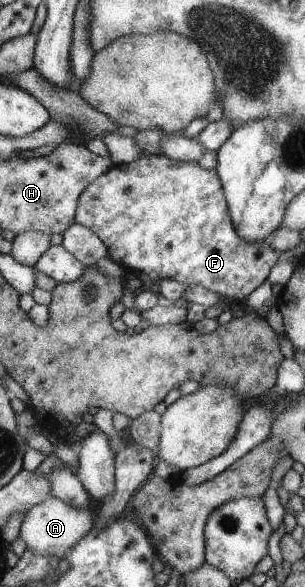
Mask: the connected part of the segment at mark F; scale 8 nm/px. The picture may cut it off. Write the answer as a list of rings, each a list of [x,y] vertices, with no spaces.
[[[156,154],[149,156],[142,156],[137,160],[131,161],[127,164],[114,165],[102,175],[96,177],[92,183],[88,184],[83,189],[83,193],[79,196],[78,207],[75,209],[74,223],[80,224],[91,229],[103,241],[104,247],[108,253],[107,257],[116,262],[122,270],[126,273],[132,273],[138,278],[142,284],[152,282],[158,283],[159,279],[174,279],[178,283],[183,283],[185,286],[194,284],[202,286],[204,289],[209,289],[212,293],[217,293],[222,297],[228,299],[240,300],[248,297],[250,293],[254,292],[256,288],[266,279],[270,272],[271,267],[276,263],[279,253],[274,251],[268,241],[258,240],[255,242],[244,241],[231,221],[230,213],[227,209],[226,198],[223,194],[222,182],[220,181],[219,174],[215,169],[207,170],[203,166],[198,165],[197,161],[178,161],[166,157],[164,154]]]

